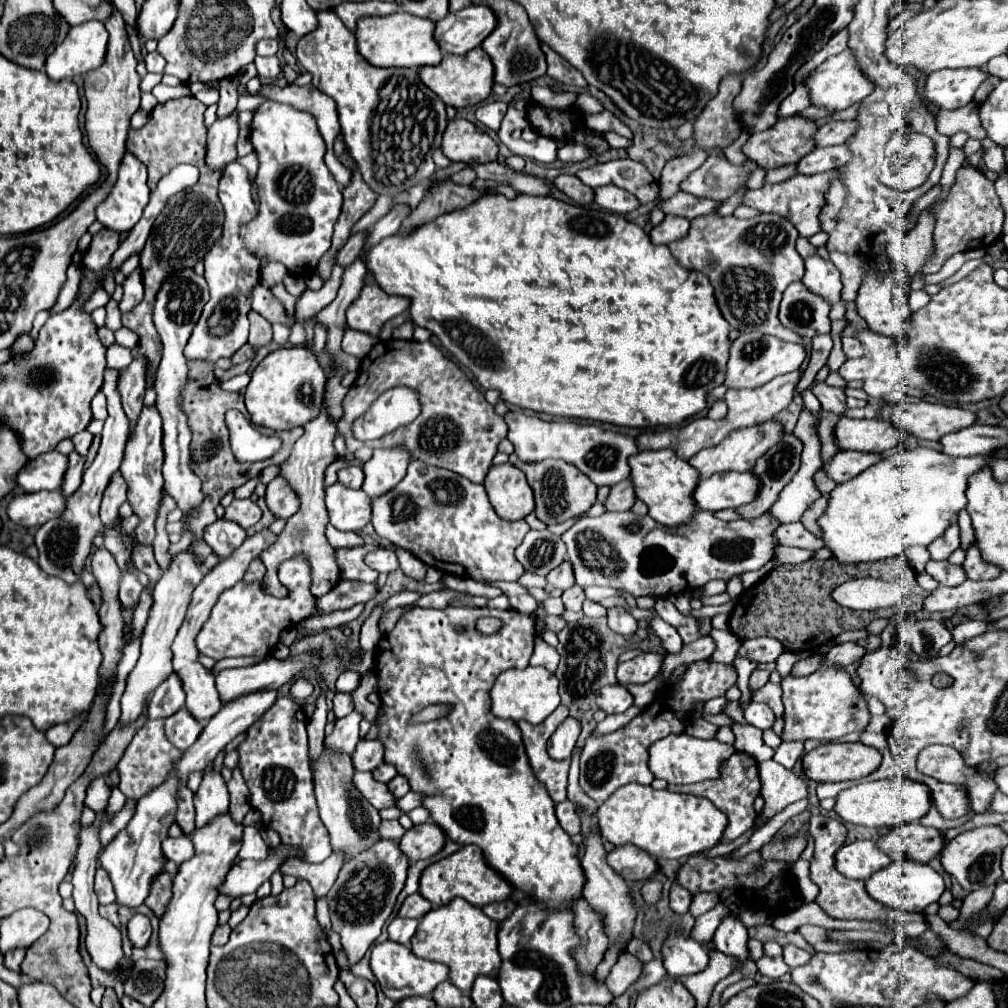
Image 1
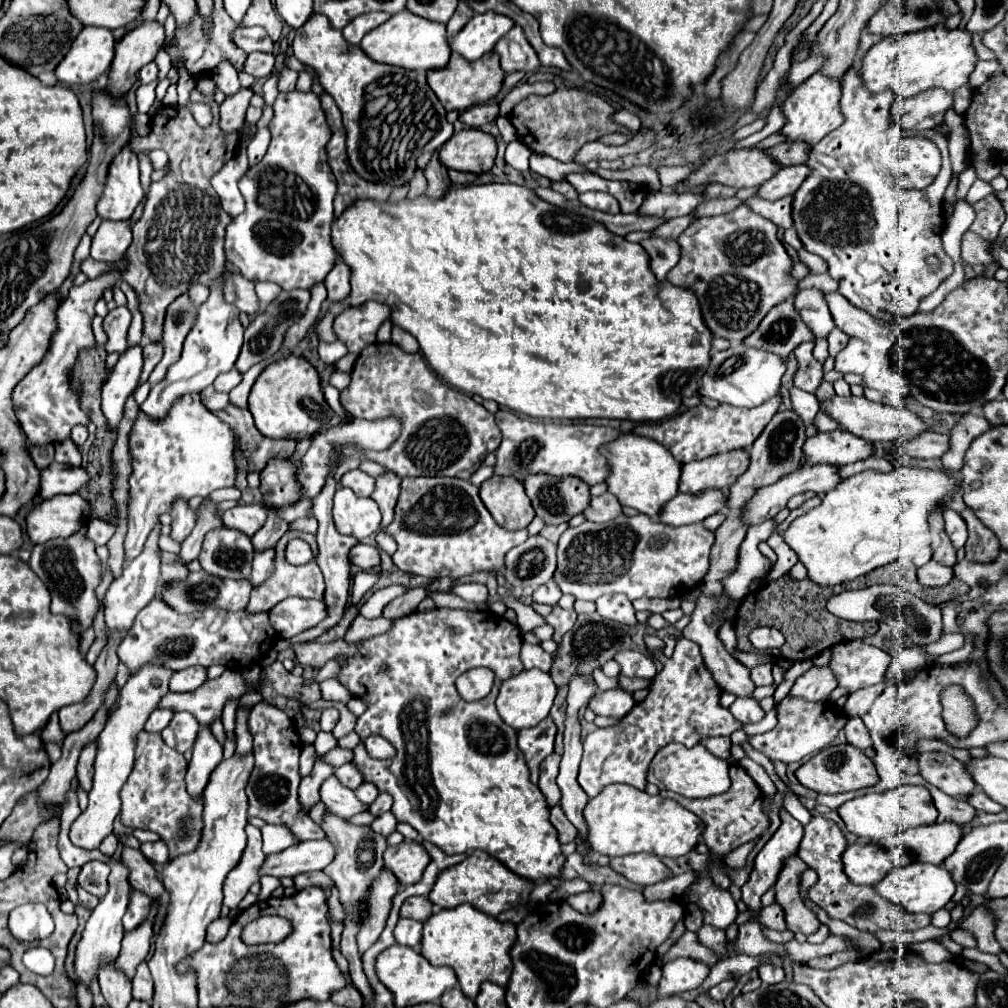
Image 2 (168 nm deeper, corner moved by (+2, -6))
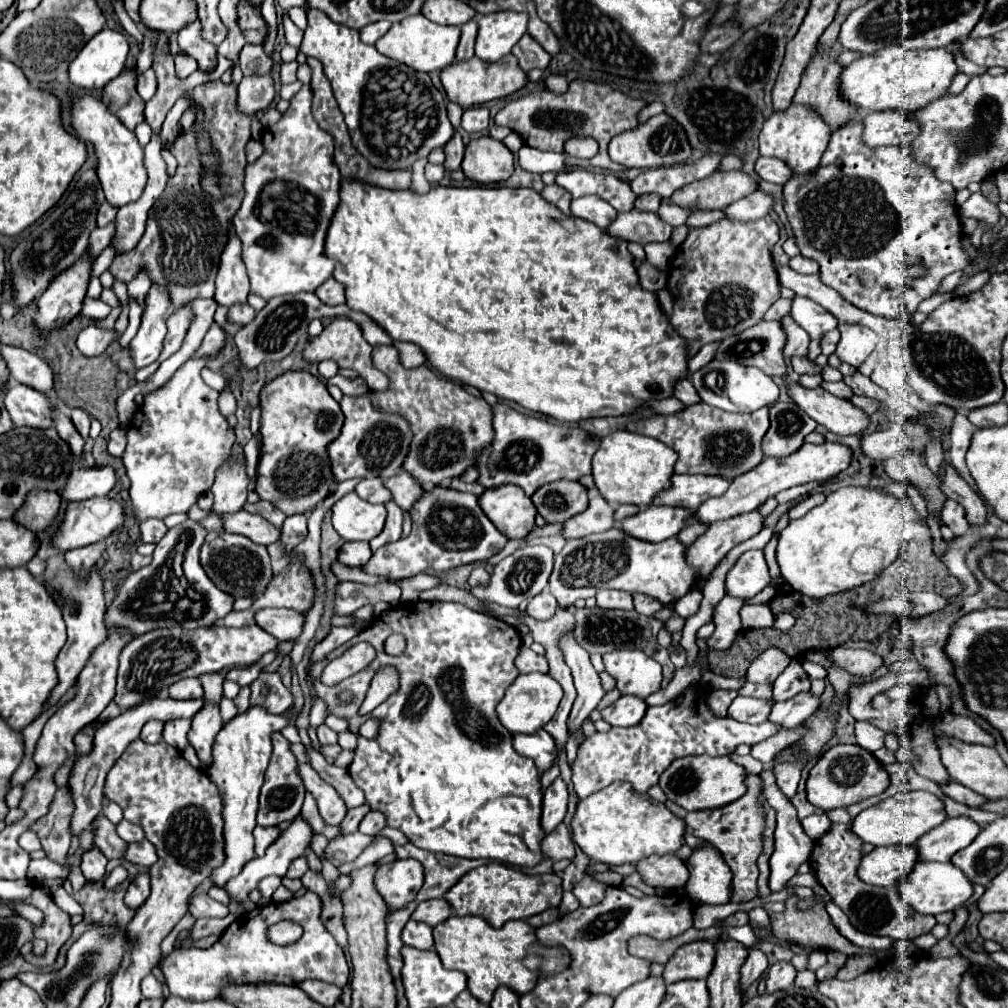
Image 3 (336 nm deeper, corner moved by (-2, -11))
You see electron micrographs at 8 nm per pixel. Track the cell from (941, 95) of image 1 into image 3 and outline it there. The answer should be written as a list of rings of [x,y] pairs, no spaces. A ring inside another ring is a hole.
[[[866,113],[862,143],[866,147],[886,147],[886,145],[904,145],[920,133],[920,125],[912,119],[906,119],[902,113]]]

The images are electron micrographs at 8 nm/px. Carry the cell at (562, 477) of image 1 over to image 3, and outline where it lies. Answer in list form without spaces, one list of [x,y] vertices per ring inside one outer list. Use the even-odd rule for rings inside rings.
[[[556,481],[542,485],[532,495],[532,503],[548,523],[562,523],[588,505],[588,491],[578,481]]]

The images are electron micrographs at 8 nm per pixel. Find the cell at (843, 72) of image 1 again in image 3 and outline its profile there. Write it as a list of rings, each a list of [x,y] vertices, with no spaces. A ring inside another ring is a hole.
[[[790,105],[784,113],[774,113],[764,123],[760,133],[760,155],[782,159],[790,167],[792,175],[808,175],[820,165],[820,157],[826,151],[828,141],[830,129],[826,129],[826,123],[818,113],[812,113],[804,105]]]

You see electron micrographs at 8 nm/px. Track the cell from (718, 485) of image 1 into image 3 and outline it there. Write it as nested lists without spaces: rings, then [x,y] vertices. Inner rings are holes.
[[[646,507],[644,511],[626,517],[624,521],[618,521],[616,527],[620,527],[626,535],[638,537],[640,541],[664,541],[668,537],[676,537],[676,533],[684,527],[686,517],[690,517],[690,509],[682,507]]]

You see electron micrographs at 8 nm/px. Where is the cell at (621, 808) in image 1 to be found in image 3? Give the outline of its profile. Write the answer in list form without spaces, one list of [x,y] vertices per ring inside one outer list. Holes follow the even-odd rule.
[[[612,783],[598,793],[576,803],[574,817],[570,821],[572,841],[592,859],[606,865],[638,863],[650,855],[662,855],[660,851],[674,853],[684,843],[686,825],[674,817],[664,803],[636,793],[630,783]]]

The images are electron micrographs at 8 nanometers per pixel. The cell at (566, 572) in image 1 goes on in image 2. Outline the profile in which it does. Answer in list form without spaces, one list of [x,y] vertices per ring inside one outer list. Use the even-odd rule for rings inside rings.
[[[550,580],[550,582],[542,584],[542,586],[538,586],[536,592],[532,594],[532,598],[534,598],[536,602],[540,602],[540,604],[550,604],[550,606],[554,606],[554,604],[558,604],[558,600],[562,598],[562,592],[558,592],[558,584],[554,584],[554,580]]]

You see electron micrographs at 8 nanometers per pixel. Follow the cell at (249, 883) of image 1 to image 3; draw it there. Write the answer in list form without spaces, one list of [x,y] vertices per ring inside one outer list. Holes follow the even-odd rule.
[[[350,833],[344,837],[336,837],[330,841],[326,849],[326,857],[338,867],[342,863],[354,861],[370,843],[374,843],[374,835],[364,835],[364,833]]]

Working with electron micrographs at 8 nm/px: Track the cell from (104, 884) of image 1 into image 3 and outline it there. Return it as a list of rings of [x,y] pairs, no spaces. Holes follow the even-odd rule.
[[[94,847],[94,849],[88,849],[86,853],[82,853],[80,869],[88,881],[100,881],[104,877],[106,863],[108,863],[108,859],[102,857],[102,853],[98,853],[98,847]]]

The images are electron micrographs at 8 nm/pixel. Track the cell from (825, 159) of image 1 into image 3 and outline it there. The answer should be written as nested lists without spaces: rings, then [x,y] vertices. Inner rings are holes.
[[[754,191],[748,197],[728,205],[724,209],[724,215],[728,219],[736,219],[736,221],[754,221],[754,219],[762,219],[764,215],[768,215],[768,209],[772,209],[772,197],[764,191]]]

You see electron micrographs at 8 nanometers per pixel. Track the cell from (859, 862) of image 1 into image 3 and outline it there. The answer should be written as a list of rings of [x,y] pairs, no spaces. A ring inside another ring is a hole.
[[[894,845],[894,847],[876,847],[872,853],[864,855],[858,877],[870,885],[892,887],[900,883],[918,863],[916,847]]]

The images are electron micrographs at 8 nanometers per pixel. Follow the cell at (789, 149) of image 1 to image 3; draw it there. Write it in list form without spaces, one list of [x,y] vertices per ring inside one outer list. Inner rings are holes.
[[[742,171],[712,173],[706,179],[692,181],[672,193],[672,203],[688,207],[690,211],[726,209],[730,203],[756,191],[756,181]]]

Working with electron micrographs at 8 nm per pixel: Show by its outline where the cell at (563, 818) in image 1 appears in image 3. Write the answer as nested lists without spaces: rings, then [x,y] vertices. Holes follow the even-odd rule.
[[[560,823],[550,835],[546,835],[540,847],[542,847],[542,853],[552,861],[574,859],[574,843],[570,837],[570,829],[564,823]]]

